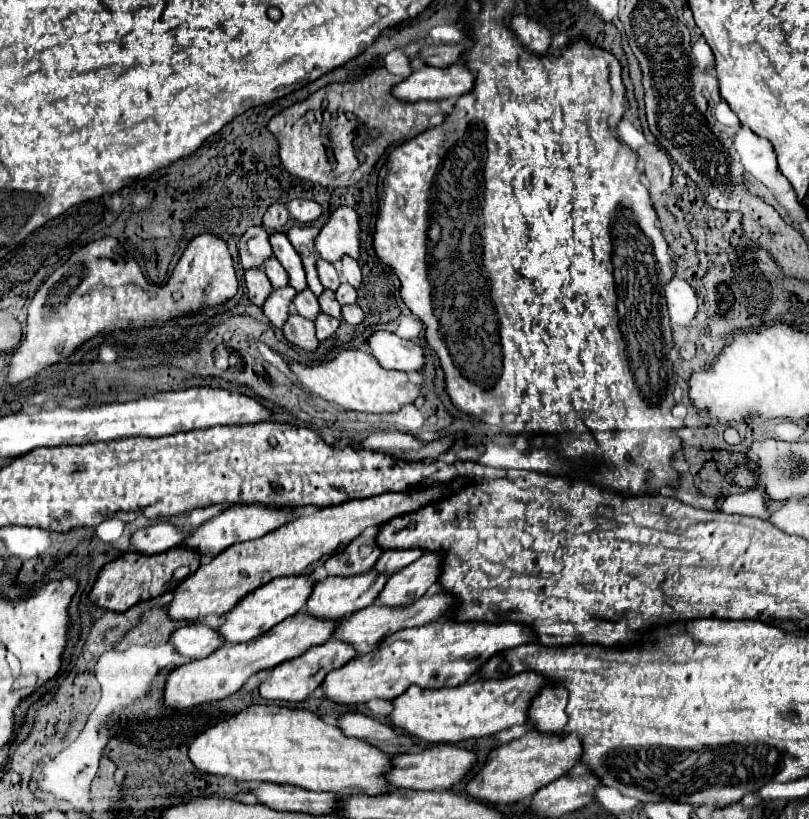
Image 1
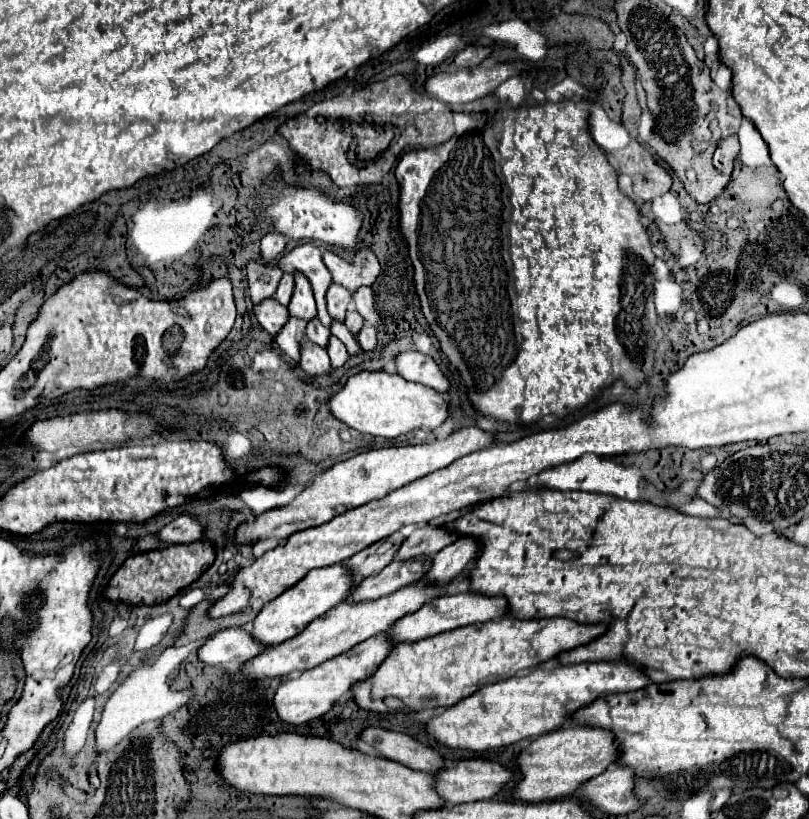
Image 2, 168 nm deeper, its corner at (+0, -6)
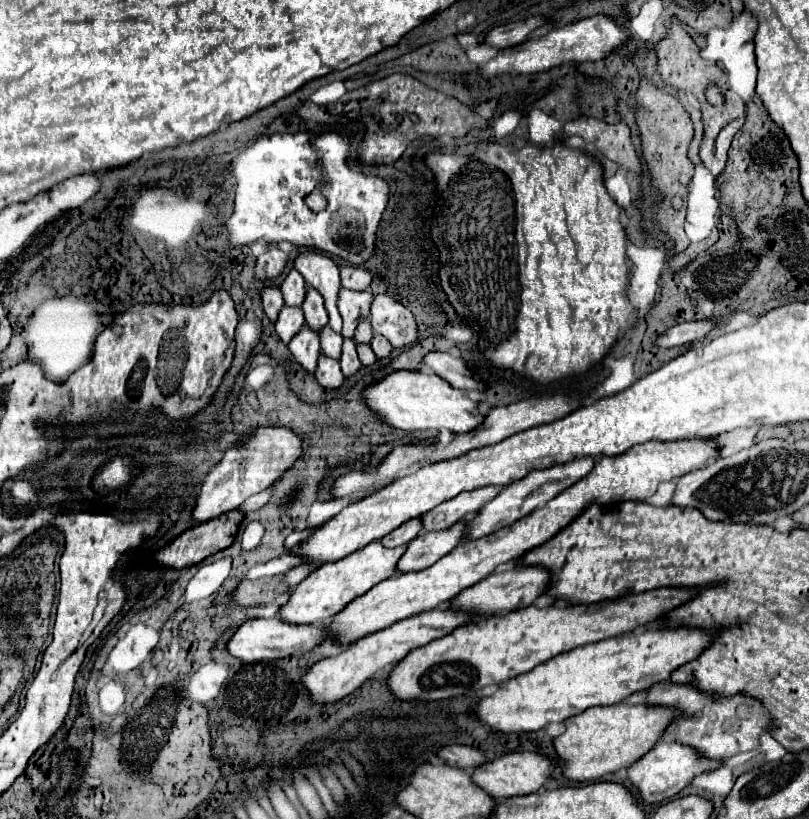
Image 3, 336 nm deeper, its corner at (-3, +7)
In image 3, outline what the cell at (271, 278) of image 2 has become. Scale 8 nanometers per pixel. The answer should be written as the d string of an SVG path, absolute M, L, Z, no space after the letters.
M264 286L260 296L262 296L262 304L264 304L266 316L268 316L272 322L276 322L276 316L278 316L278 312L280 312L282 304L284 304L280 288L278 288L278 286Z

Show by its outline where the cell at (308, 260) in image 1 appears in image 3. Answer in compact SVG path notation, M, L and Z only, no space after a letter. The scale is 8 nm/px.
M304 250L294 258L294 268L304 276L306 284L310 284L322 294L328 316L330 316L328 324L332 326L334 332L340 332L342 318L336 308L336 298L340 290L340 274L338 274L336 262L330 256L320 254L320 250Z

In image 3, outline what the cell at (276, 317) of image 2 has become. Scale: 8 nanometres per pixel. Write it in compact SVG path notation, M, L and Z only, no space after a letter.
M282 306L280 314L278 314L278 320L276 320L276 332L280 336L280 340L284 344L290 342L292 334L296 334L304 324L304 314L302 314L302 308L296 308L296 306Z

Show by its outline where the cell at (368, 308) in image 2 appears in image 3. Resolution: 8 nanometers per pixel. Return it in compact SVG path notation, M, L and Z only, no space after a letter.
M374 294L370 322L374 332L386 336L394 348L408 348L416 342L416 322L412 312L388 294Z

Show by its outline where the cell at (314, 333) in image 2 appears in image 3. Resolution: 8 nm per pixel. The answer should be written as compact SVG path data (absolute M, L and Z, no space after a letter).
M324 326L324 330L320 330L320 346L324 350L324 354L328 354L330 358L340 358L340 348L342 348L342 336L338 332L334 332L330 326Z

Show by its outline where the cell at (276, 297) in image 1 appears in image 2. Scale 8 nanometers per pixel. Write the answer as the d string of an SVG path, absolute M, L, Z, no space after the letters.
M289 319L289 323L281 329L281 333L275 337L275 343L281 347L281 351L291 357L295 363L301 359L301 343L305 339L305 325L301 319Z

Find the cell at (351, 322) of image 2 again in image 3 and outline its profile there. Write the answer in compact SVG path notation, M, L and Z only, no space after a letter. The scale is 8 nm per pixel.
M364 320L358 324L354 332L354 342L370 342L370 340L372 340L372 328L370 328L370 322Z

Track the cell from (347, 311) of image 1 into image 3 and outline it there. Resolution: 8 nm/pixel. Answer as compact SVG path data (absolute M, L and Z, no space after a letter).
M374 334L370 346L372 346L372 350L374 350L374 354L376 354L378 358L386 358L386 356L390 354L390 350L392 350L390 342L388 342L382 334Z

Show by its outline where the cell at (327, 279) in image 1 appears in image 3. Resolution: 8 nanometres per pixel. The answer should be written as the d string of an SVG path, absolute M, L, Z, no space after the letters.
M340 288L340 300L338 300L338 310L344 318L344 328L342 336L352 336L356 330L356 324L362 318L368 318L372 302L372 292L370 290L348 290Z

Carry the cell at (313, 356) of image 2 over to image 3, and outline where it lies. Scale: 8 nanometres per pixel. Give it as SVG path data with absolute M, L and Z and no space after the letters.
M320 354L318 366L316 366L316 378L324 388L338 388L344 382L338 360L326 358L326 354Z

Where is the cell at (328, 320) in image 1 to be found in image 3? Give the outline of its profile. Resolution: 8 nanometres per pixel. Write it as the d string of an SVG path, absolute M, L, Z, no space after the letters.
M344 338L344 344L342 344L342 356L340 356L340 366L342 366L344 376L354 374L354 372L362 366L362 364L360 364L360 360L358 360L356 346L354 346L352 338Z

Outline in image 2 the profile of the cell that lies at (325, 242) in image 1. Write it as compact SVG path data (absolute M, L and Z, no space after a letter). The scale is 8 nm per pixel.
M371 249L349 253L331 253L323 255L327 269L333 275L333 281L343 285L347 291L355 293L361 287L371 287L379 275L379 261Z

